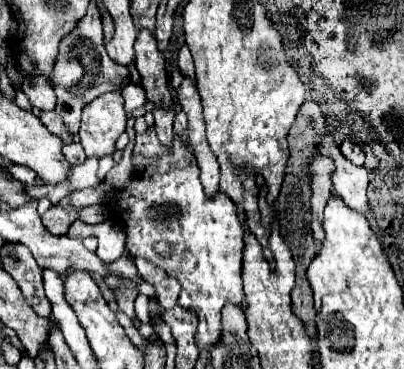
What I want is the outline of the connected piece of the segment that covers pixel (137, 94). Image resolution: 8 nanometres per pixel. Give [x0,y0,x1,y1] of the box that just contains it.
[121,82,147,112]

